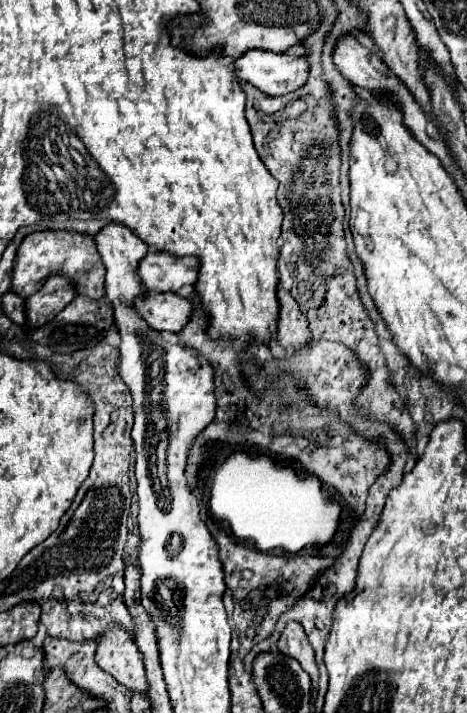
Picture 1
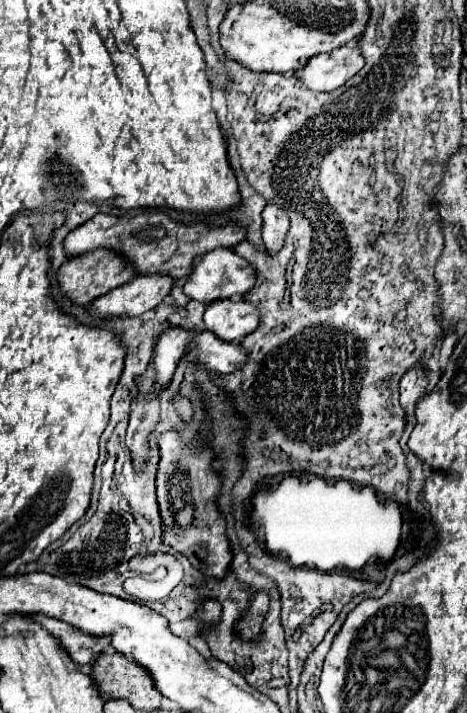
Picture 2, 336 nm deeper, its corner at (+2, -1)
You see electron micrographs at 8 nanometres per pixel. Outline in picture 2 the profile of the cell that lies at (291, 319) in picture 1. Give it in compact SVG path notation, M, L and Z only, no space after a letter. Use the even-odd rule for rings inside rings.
M268 203L262 211L262 239L264 245L270 253L276 253L282 243L284 243L284 235L288 231L288 215L282 211L282 207L276 207L276 203Z

